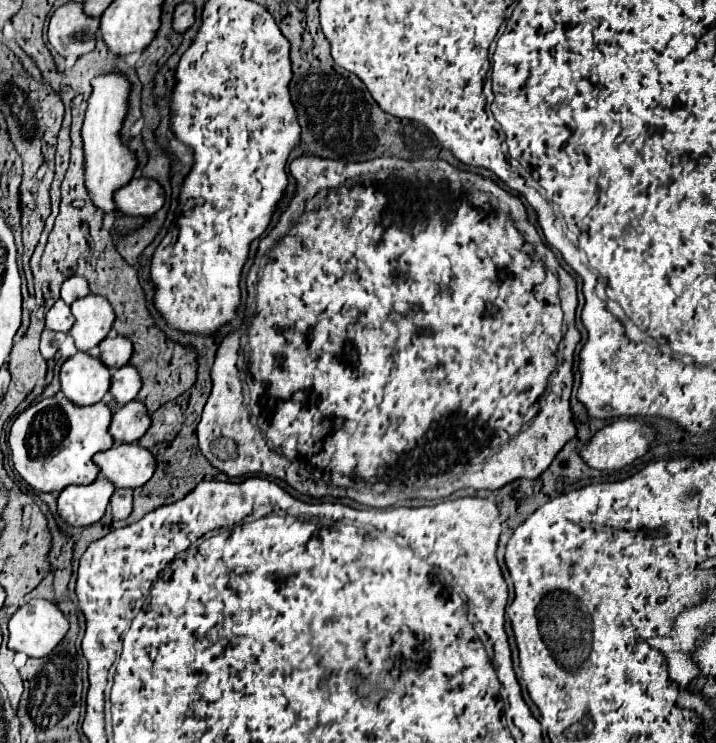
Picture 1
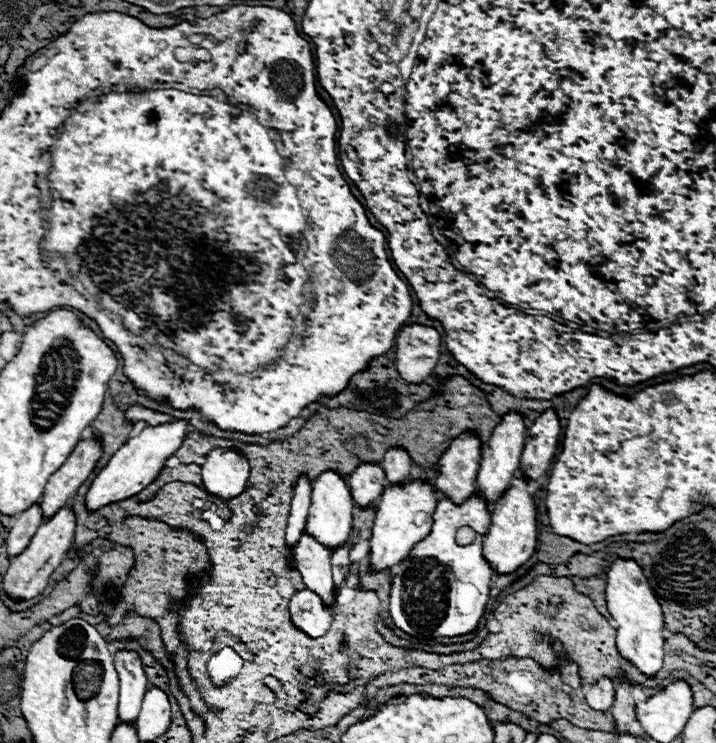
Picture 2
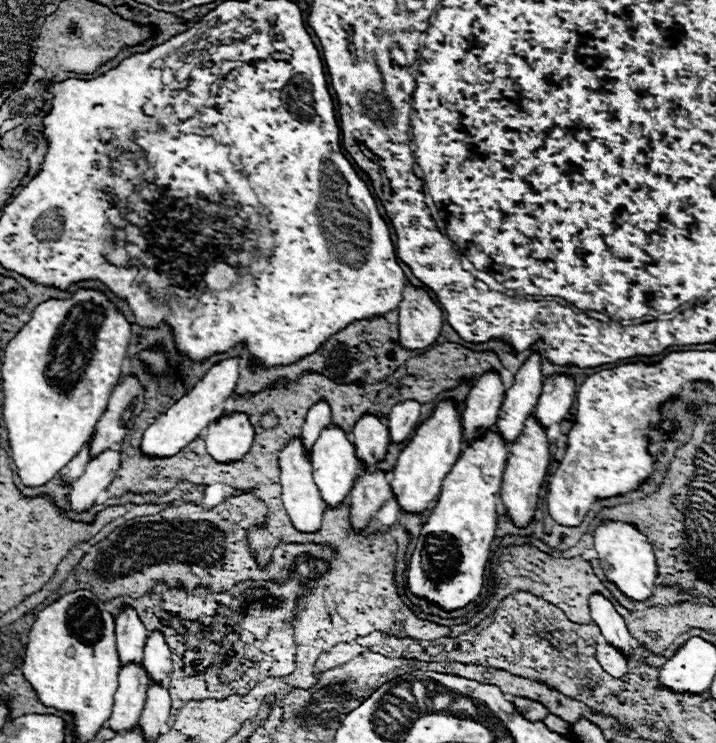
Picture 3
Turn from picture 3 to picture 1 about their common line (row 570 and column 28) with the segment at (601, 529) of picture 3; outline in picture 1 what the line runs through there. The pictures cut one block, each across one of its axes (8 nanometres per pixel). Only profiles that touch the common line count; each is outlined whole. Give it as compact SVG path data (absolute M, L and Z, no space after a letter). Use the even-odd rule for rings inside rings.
M30 600L16 612L16 616L12 616L12 620L8 624L8 630L10 630L8 648L16 650L16 652L24 652L30 658L44 658L62 642L68 628L70 628L68 618L62 614L62 610L54 602Z

